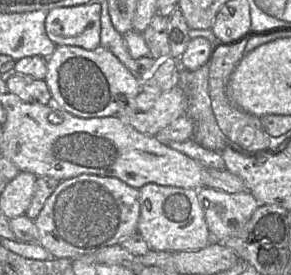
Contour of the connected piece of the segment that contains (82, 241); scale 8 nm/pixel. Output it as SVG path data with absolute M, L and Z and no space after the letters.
M81 174L60 181L34 220L36 242L53 258L77 259L138 233L139 190L114 177Z

